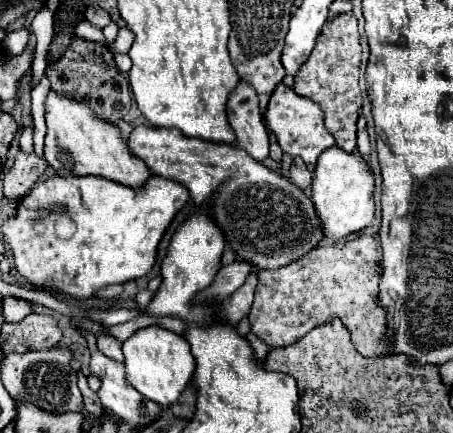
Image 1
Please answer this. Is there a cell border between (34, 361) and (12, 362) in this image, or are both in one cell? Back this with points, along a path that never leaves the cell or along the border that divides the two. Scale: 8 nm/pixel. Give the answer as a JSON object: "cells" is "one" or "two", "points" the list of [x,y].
{"cells":"one","points":[[24,362]]}

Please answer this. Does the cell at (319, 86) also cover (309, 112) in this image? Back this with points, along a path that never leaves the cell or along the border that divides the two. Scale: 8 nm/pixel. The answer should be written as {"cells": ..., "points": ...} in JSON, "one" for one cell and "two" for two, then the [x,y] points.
{"cells":"two","points":[[293,88],[298,96],[310,99],[322,108],[325,114],[326,128],[334,136],[335,145]]}

